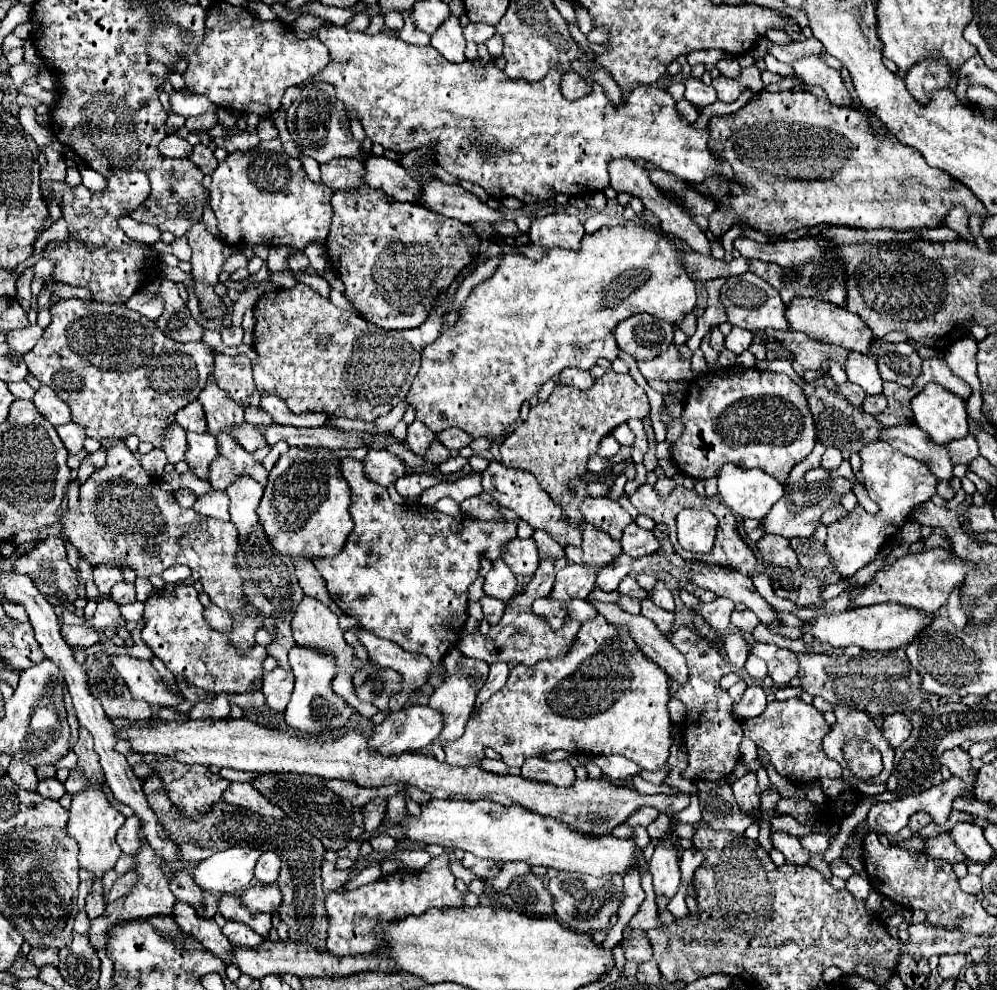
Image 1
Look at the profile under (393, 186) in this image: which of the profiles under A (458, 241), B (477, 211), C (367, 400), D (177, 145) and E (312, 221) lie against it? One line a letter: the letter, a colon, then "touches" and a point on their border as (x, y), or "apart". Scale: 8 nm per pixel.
A: touches (391, 196)
B: touches (421, 192)
C: apart
D: apart
E: apart

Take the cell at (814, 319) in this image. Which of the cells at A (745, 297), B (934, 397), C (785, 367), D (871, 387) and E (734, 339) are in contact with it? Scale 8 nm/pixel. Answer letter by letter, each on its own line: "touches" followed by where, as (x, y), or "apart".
A: touches (786, 317)
B: apart
C: apart
D: touches (859, 352)
E: apart

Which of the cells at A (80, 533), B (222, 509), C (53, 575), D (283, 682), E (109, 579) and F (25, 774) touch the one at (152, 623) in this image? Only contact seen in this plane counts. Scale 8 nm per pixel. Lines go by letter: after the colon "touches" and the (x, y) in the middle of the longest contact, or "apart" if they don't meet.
A: touches (237, 647)
B: apart
C: apart
D: touches (262, 680)
E: apart
F: apart

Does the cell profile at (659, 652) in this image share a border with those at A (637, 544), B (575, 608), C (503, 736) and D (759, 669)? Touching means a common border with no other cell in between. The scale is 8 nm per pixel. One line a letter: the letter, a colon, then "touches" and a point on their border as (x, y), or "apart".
A: apart
B: touches (593, 605)
C: touches (637, 643)
D: apart

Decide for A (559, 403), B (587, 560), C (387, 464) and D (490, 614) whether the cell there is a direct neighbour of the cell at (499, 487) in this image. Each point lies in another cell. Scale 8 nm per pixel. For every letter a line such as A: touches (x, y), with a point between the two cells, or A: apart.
A: touches (545, 491)
B: touches (573, 544)
C: apart
D: apart

